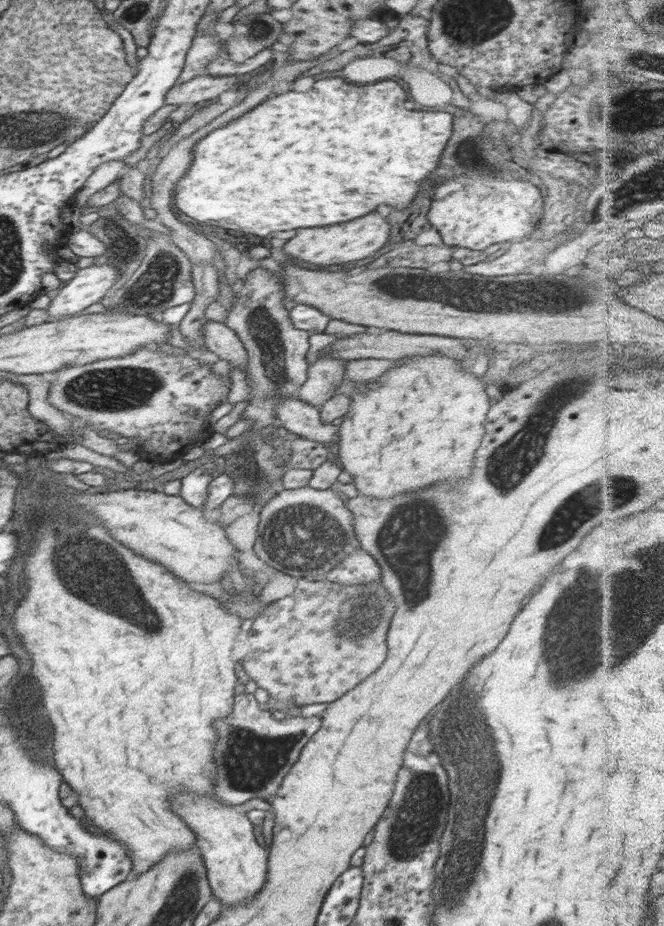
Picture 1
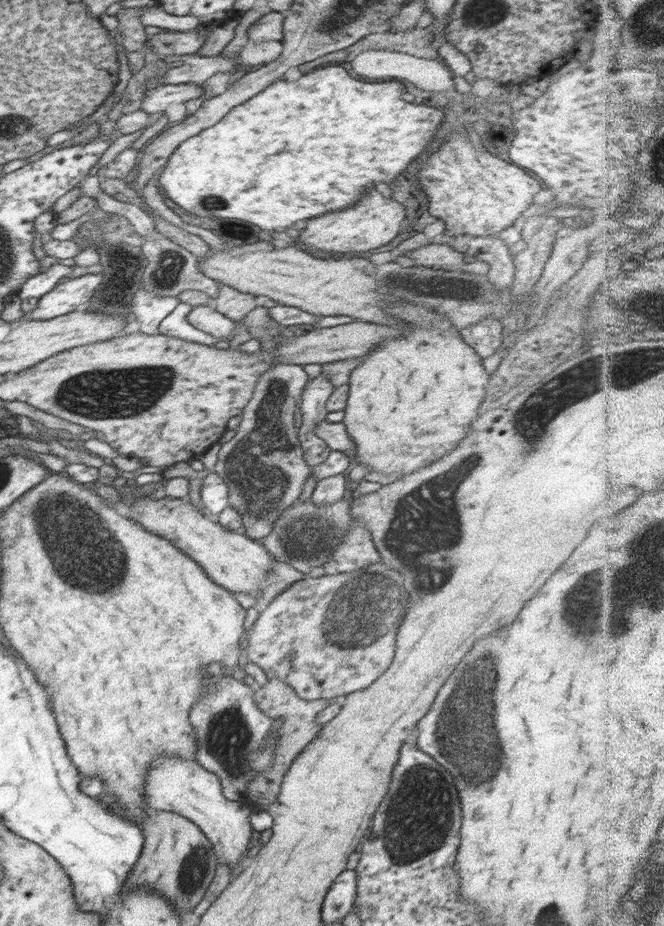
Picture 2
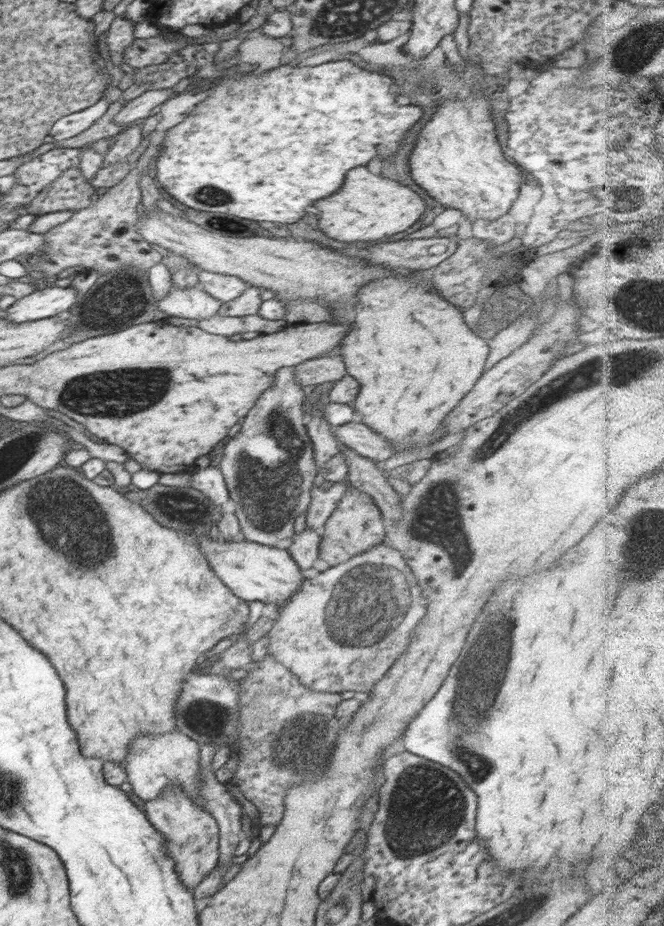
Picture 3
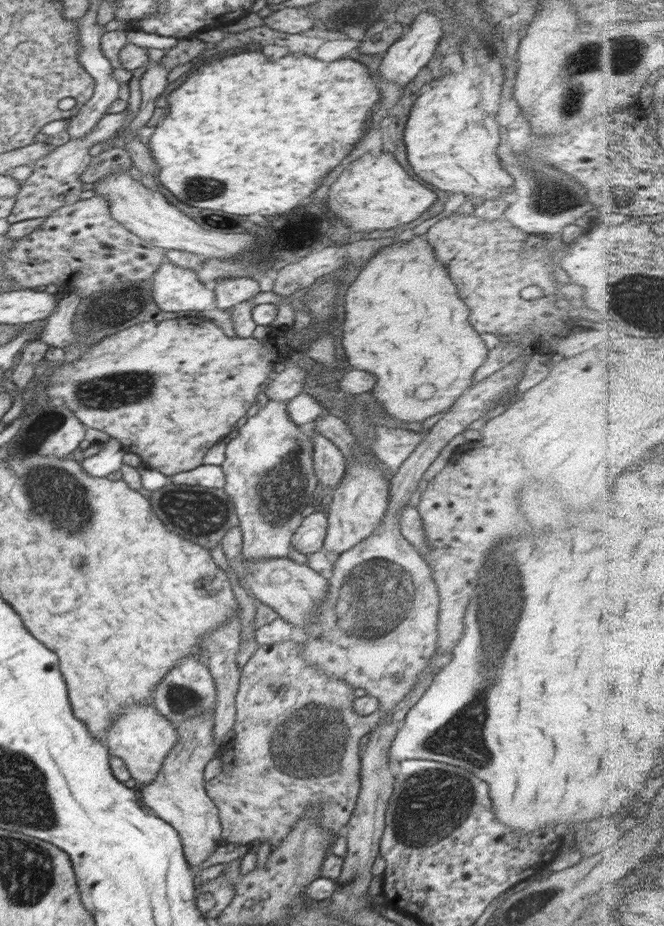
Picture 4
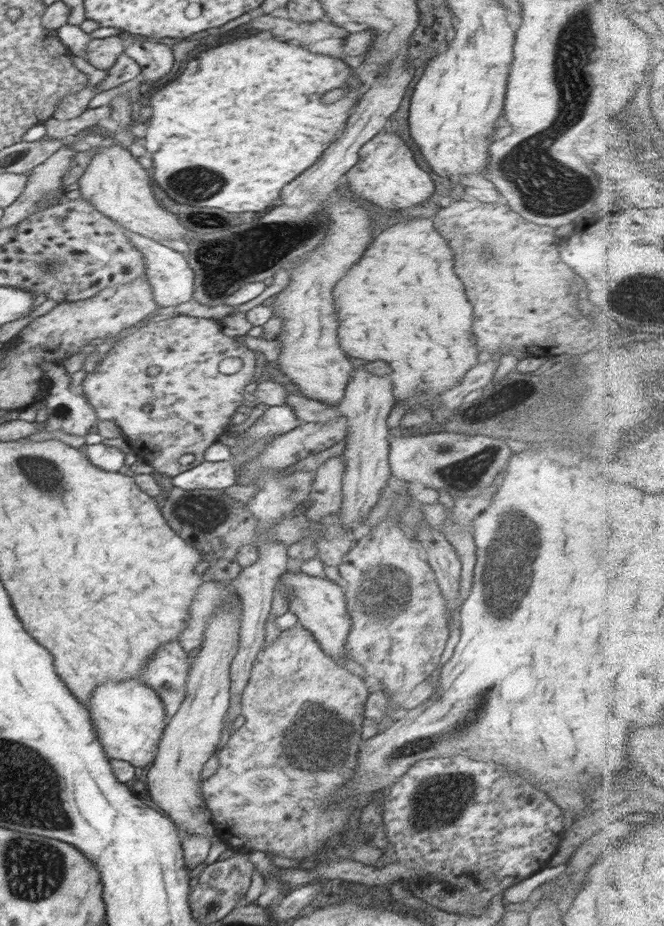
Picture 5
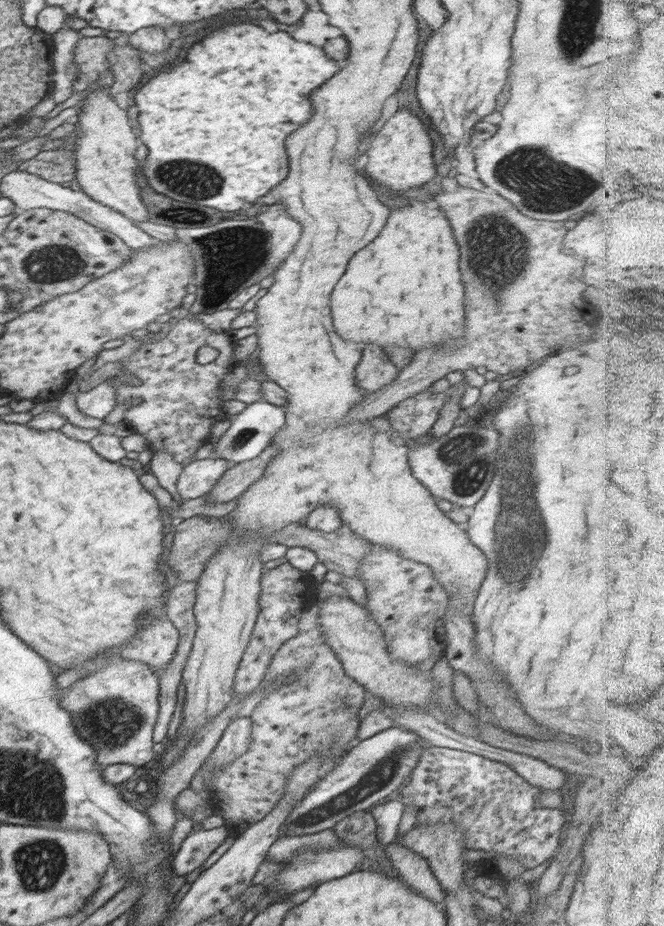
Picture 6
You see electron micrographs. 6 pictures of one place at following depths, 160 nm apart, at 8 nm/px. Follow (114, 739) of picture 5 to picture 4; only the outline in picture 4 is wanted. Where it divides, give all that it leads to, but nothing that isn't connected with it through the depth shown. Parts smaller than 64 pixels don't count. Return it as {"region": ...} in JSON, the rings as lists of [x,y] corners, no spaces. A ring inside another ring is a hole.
{"region":[[[133,704],[111,724],[105,735],[104,744],[109,756],[121,758],[131,777],[142,786],[150,784],[156,778],[164,759],[179,744],[179,734],[176,725],[160,714],[154,704]]]}

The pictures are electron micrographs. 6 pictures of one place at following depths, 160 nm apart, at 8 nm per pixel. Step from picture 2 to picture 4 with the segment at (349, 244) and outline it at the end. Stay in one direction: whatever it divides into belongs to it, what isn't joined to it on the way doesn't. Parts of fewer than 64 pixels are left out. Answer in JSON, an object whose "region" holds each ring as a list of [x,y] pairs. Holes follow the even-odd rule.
{"region":[[[382,151],[374,156],[367,152],[345,167],[337,181],[331,184],[325,204],[331,215],[347,220],[347,226],[354,232],[374,232],[374,230],[400,230],[418,222],[418,218],[432,206],[436,194],[414,181],[401,164]]]}

